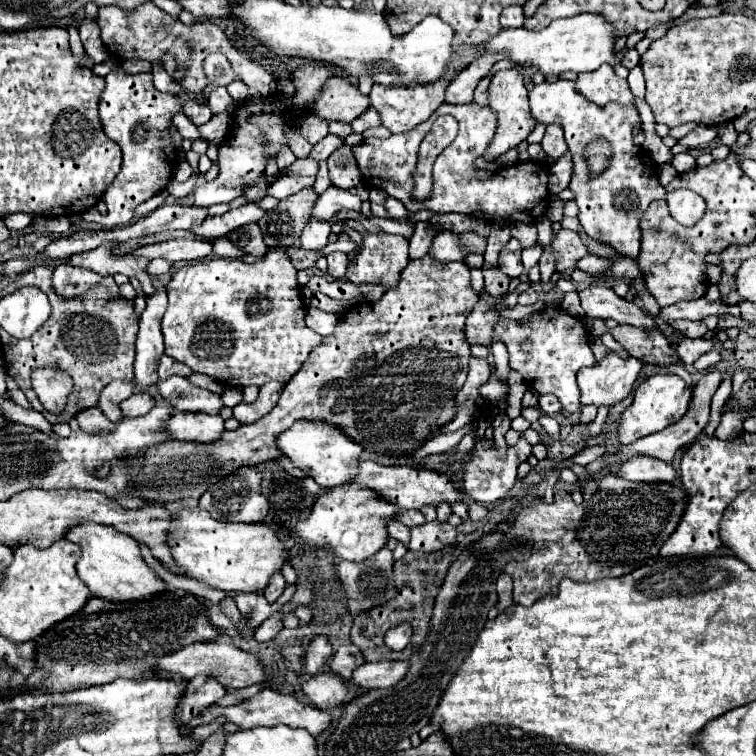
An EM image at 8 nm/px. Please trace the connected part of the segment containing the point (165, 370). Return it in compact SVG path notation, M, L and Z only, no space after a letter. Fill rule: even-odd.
M161 356L161 362L159 362L159 370L157 370L159 378L167 378L171 374L181 374L181 376L189 376L191 374L191 368L187 368L185 364L173 360L171 356Z

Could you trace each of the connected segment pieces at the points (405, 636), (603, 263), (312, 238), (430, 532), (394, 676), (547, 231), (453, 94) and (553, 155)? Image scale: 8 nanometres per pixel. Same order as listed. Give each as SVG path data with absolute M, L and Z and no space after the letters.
M409 624L395 626L387 632L387 646L391 650L403 650L409 644L409 638L411 638L411 626Z
M587 254L579 260L579 270L593 274L593 276L603 276L605 272L609 272L613 266L611 260L603 258L603 256L595 256L595 254Z
M311 220L303 234L299 236L299 246L303 250L323 250L327 246L327 236L331 234L331 224L329 222L317 222L317 220Z
M425 522L421 526L411 528L409 550L421 552L439 552L447 546L457 544L457 530L447 522Z
M367 662L353 670L351 682L353 686L363 690L389 688L395 686L407 674L407 664L409 662Z
M543 216L536 222L536 227L538 232L536 243L543 247L549 245L552 238L552 222L547 217Z
M479 60L479 64L471 64L463 72L459 72L449 86L445 88L445 104L467 104L473 100L473 90L477 82L489 74L493 68L491 60Z
M549 124L547 130L545 130L545 136L541 140L541 146L551 160L559 160L567 152L567 144L565 144L565 138L563 138L563 128L559 124Z

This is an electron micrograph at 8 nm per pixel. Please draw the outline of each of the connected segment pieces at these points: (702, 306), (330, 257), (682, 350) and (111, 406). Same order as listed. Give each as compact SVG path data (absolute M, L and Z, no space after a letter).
M697 298L693 302L677 302L675 306L661 308L657 314L659 320L677 320L677 318L687 318L687 320L703 320L711 314L731 314L741 318L738 305L723 304L721 300L717 302L707 302L705 298Z
M331 252L331 254L327 254L327 262L329 262L329 270L327 272L333 278L343 278L345 276L345 270L347 270L347 264L349 264L347 254L343 254L343 252Z
M683 338L683 340L679 342L677 354L681 356L683 362L693 364L703 352L707 352L707 350L711 350L711 348L713 348L713 342L709 342L709 340L703 340L703 338L697 338L697 340Z
M113 380L111 384L107 384L101 394L99 394L99 402L97 406L101 408L101 412L111 420L121 420L121 412L119 412L119 402L129 398L133 394L133 382L121 382L121 380Z

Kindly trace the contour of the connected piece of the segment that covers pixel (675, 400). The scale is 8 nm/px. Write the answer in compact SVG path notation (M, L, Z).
M657 374L657 376L647 378L635 390L633 404L621 416L621 426L619 426L621 444L631 444L631 442L635 442L635 440L639 440L643 436L665 430L667 426L681 420L683 414L687 412L687 404L691 400L691 394L693 394L693 386L687 386L687 382L683 378L679 378L679 376Z

